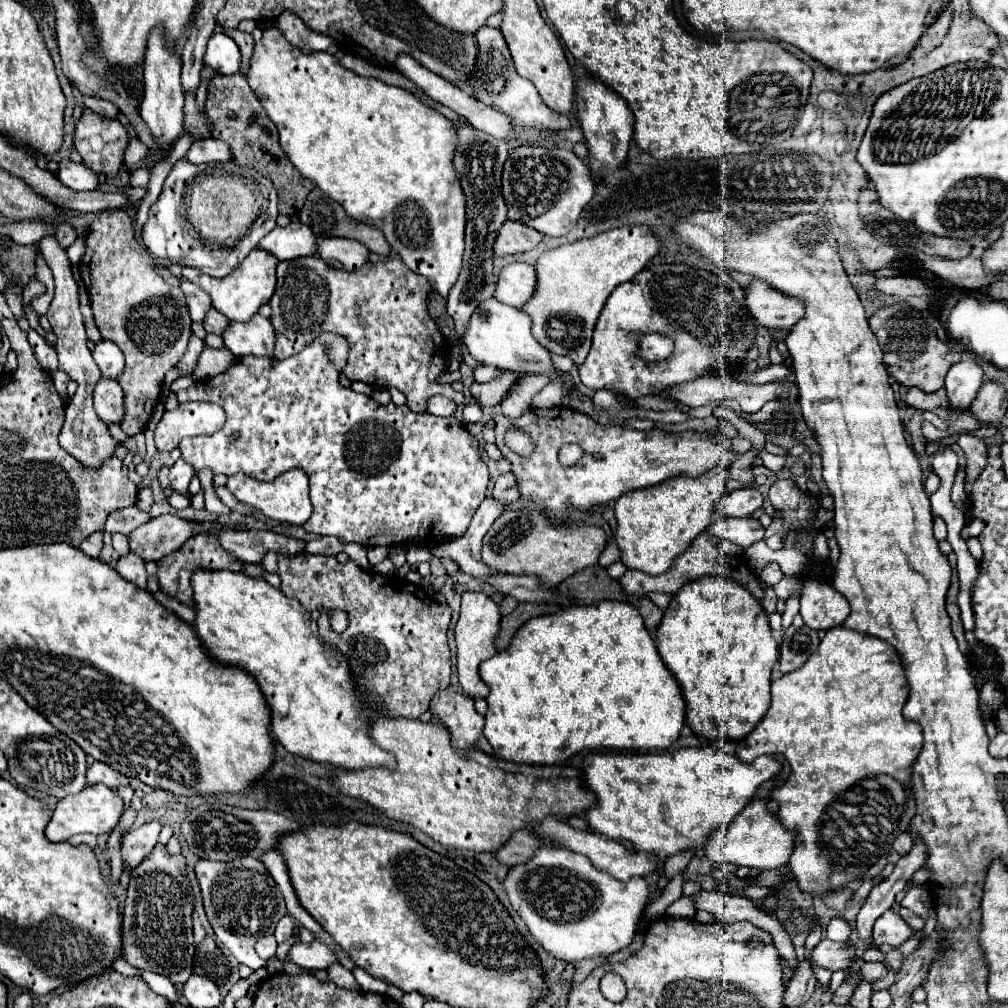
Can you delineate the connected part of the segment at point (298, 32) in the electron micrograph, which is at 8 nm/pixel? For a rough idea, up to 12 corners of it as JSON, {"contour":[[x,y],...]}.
{"contour":[[282,13],[276,27],[302,53],[328,51],[334,39],[314,33],[298,15]]}

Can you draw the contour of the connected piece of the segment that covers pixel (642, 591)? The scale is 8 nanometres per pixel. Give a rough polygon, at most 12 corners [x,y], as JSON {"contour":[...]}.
{"contour":[[700,533],[662,575],[626,571],[628,593],[678,593],[704,575],[730,577],[758,601],[764,591],[746,565],[732,569],[718,535]]}

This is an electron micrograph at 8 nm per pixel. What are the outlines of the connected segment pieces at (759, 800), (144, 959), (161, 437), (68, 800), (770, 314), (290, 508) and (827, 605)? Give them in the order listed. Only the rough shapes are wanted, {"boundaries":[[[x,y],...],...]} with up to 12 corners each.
{"boundaries":[[[756,797],[706,845],[710,861],[780,869],[796,835]],[[156,843],[134,869],[124,957],[184,985],[194,893]],[[180,403],[154,429],[158,451],[222,429],[216,403]],[[106,785],[58,801],[50,841],[112,833],[124,801]],[[766,281],[746,287],[758,325],[790,329],[804,317],[804,303]],[[290,469],[268,483],[236,473],[226,487],[266,517],[304,525],[308,477]],[[806,581],[800,615],[816,631],[844,623],[848,601],[828,583]]]}

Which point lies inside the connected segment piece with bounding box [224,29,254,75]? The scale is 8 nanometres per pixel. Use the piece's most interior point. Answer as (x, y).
(243, 40)

